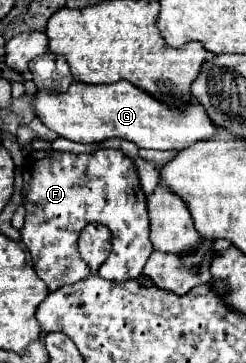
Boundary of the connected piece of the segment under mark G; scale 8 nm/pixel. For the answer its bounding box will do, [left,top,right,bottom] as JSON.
[33,81,217,149]

